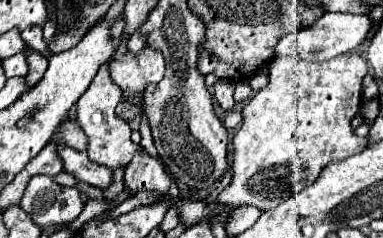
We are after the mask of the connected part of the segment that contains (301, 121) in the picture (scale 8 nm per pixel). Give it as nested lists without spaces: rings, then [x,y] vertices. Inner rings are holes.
[[[359,53],[335,57],[325,65],[301,63],[301,59],[271,61],[269,83],[243,107],[243,121],[233,137],[233,181],[217,201],[229,207],[253,205],[261,211],[277,207],[281,201],[313,185],[329,161],[341,161],[353,153],[361,153],[367,147],[365,137],[355,135],[351,121],[361,105],[361,79],[367,71],[367,61]]]

